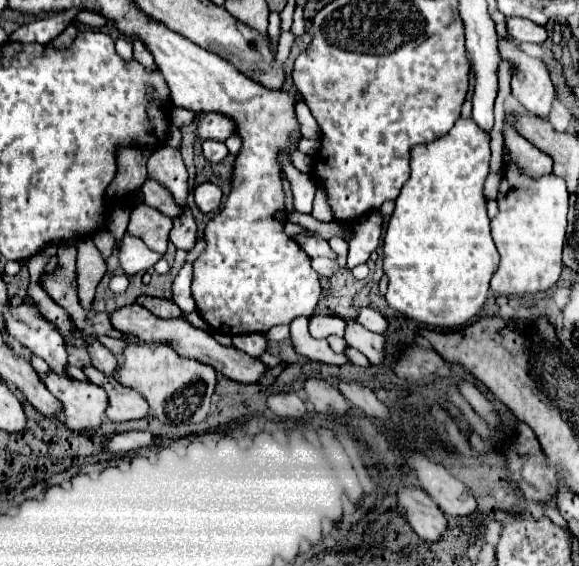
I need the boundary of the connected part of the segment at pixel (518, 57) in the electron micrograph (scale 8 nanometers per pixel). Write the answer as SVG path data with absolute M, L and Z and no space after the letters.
M512 37L498 41L498 51L512 65L512 95L536 117L548 117L556 95L548 69L540 59L528 57Z

